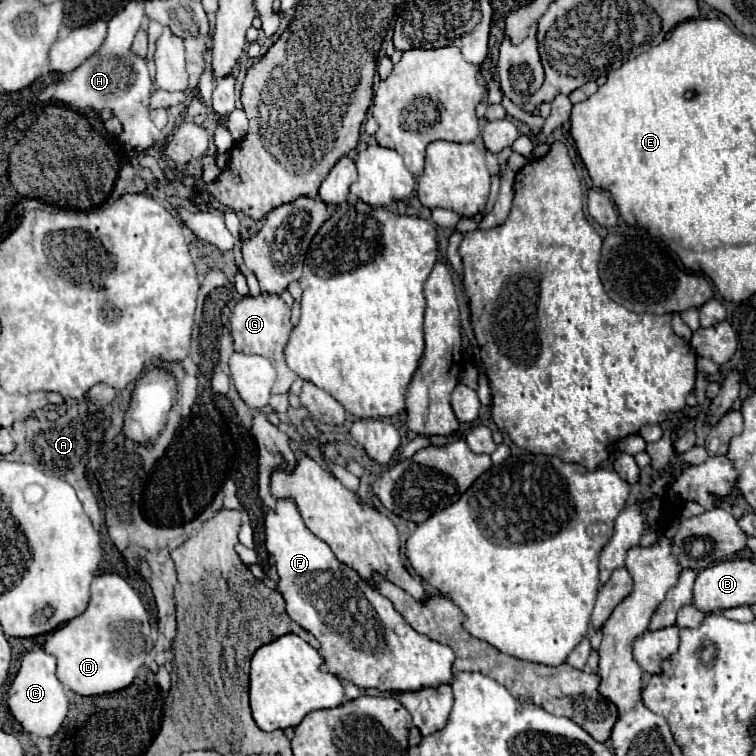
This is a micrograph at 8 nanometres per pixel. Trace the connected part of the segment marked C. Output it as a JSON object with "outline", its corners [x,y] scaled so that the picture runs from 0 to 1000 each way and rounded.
{"outline":[[[46,857],[28,870],[28,884],[9,915],[9,934],[17,950],[30,960],[36,971],[70,974],[89,947],[89,918],[83,905],[73,894],[73,870],[57,857]]]}

